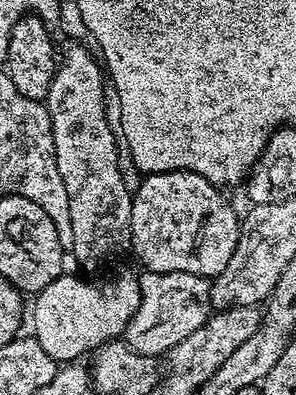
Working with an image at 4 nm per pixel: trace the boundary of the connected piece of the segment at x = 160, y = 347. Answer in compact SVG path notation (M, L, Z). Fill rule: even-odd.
M184 271L171 273L143 272L140 277L142 283L142 302L138 304L130 320L126 322L124 340L126 344L145 357L161 358L169 353L180 339L188 339L196 327L204 324L211 316L210 299L211 282L200 275L192 275Z

